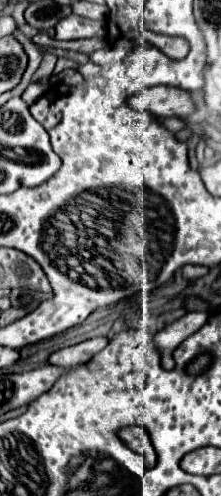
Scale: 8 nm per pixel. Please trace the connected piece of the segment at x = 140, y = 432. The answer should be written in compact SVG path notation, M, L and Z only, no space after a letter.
M124 426L118 430L118 438L128 446L132 448L134 452L138 452L146 462L146 468L151 469L156 466L156 452L152 442L150 442L150 436L148 432L142 428L142 426Z

